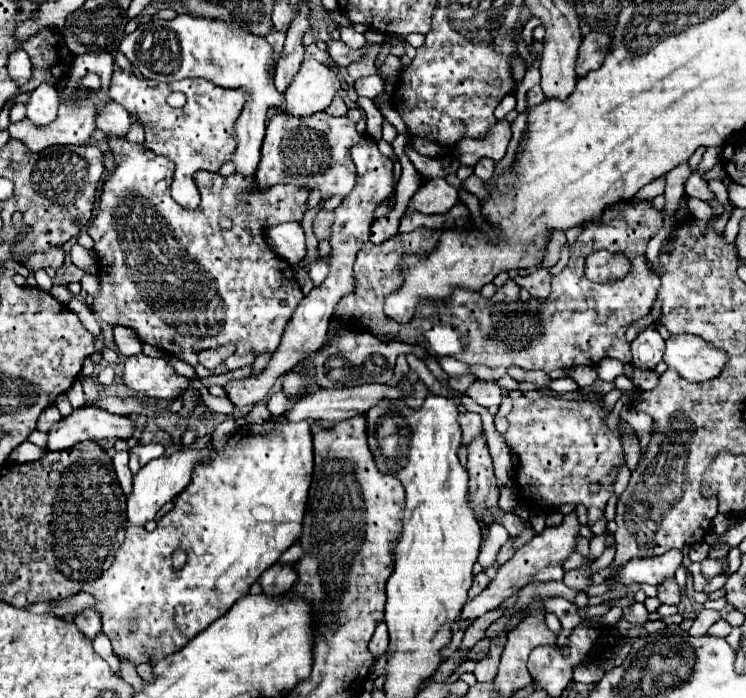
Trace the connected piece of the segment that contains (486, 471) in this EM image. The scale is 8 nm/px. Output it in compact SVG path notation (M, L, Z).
M476 436L468 444L466 470L470 474L472 506L476 506L476 516L480 520L480 514L484 508L498 506L498 496L500 496L498 488L496 488L496 476L492 470L492 458L490 458L486 440L482 436Z

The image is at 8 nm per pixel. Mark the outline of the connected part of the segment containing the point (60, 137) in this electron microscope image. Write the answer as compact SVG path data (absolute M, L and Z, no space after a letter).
M110 52L76 56L72 62L72 68L70 68L70 76L66 80L66 84L60 88L60 110L58 110L56 120L48 126L36 126L27 118L20 122L10 123L8 126L10 138L22 140L32 152L40 152L40 150L44 150L48 146L56 146L56 144L86 146L90 142L90 136L96 130L98 110L110 102L108 88L110 88L112 74L114 74L114 56Z

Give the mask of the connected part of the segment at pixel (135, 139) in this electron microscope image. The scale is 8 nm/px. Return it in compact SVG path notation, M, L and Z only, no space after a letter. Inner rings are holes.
M132 118L132 130L128 132L128 138L126 138L130 144L140 144L144 146L144 128L142 124L138 124L136 118Z

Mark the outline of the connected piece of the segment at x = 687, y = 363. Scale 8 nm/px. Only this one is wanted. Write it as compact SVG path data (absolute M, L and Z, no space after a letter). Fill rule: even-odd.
M678 334L666 340L664 362L688 382L704 382L720 374L728 354L692 334Z

